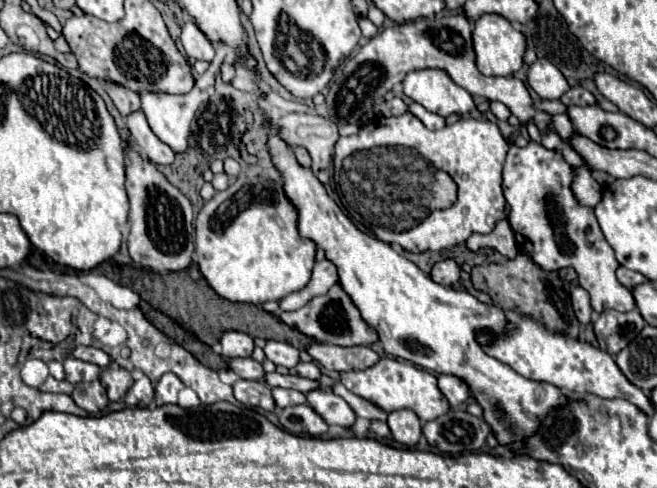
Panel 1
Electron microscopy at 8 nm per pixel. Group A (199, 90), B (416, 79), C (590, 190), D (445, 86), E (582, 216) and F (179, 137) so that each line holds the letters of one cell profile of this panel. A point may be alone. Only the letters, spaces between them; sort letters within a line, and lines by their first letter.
A F
B D
C
E

